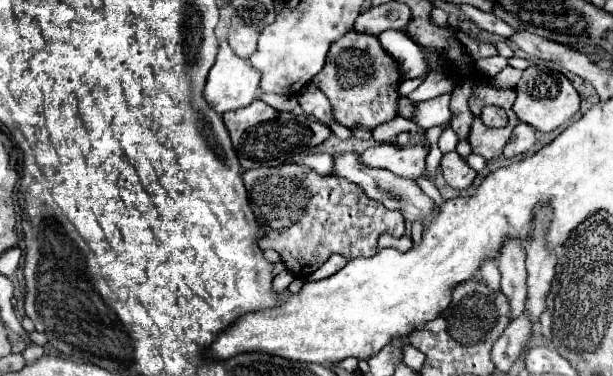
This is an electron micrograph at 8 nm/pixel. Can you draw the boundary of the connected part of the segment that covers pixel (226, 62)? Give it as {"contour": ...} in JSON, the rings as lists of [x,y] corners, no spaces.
{"contour":[[[222,40],[216,64],[208,76],[208,88],[204,90],[204,96],[218,114],[224,114],[228,110],[252,104],[258,82],[260,72],[248,60],[238,58],[228,42]]]}

